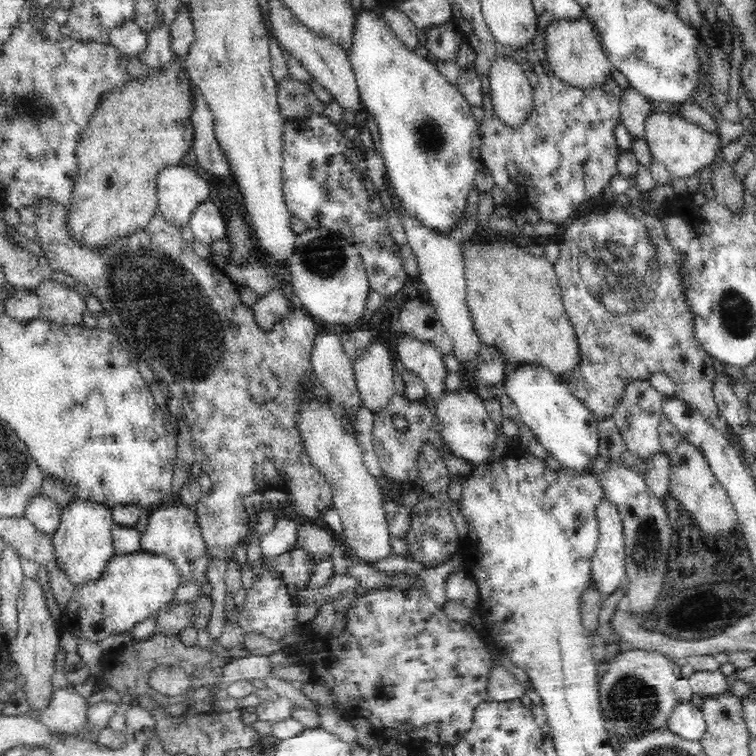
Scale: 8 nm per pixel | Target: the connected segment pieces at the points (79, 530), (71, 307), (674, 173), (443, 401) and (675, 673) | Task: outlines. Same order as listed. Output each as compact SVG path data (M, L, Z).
M74 499L70 504L61 507L58 529L52 536L54 549L54 567L64 571L70 579L72 588L95 583L102 578L109 560L117 553L113 547L112 528L114 527L111 508L104 504Z
M52 278L42 282L35 294L39 298L41 319L57 326L81 325L83 315L87 311L85 296L59 284Z
M655 111L645 122L645 141L651 156L667 166L671 178L688 178L698 170L710 166L718 151L723 147L721 136L716 132L707 132L704 128L687 121L676 113Z
M464 388L441 396L435 406L434 416L442 440L456 456L468 461L474 467L489 466L490 455L496 446L499 427L494 424L484 401L472 391Z
M627 650L606 665L599 680L601 707L622 731L620 740L646 736L656 730L668 731L670 716L678 704L675 682L679 677L679 666L658 651Z

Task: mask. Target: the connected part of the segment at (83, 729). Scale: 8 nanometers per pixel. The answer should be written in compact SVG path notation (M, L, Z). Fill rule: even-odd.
M72 687L56 688L48 709L44 709L38 720L54 733L82 740L82 742L98 742L100 731L96 727L88 727L86 702L80 693Z

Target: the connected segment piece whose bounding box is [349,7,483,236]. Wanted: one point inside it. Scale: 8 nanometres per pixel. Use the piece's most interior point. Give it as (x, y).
(431, 144)

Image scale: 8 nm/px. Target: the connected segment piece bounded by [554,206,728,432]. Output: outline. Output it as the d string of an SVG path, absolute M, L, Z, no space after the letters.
M627 206L622 208L606 208L606 212L588 212L584 216L580 216L578 220L574 220L562 228L558 234L558 246L560 248L560 260L554 265L557 273L560 287L562 288L562 299L566 313L572 321L574 330L576 331L579 347L580 347L580 364L570 372L570 376L562 382L566 382L570 386L570 393L578 397L589 408L594 416L604 419L610 417L616 405L622 400L626 386L630 385L632 380L650 379L654 374L666 374L669 379L676 384L677 390L674 396L680 400L686 401L692 408L700 411L706 423L712 425L714 429L725 432L727 420L721 415L717 402L714 400L714 380L716 380L716 370L711 356L701 347L695 336L694 313L690 307L690 301L686 299L686 257L674 249L672 242L668 241L663 222L654 214L644 213L641 210L626 210Z

